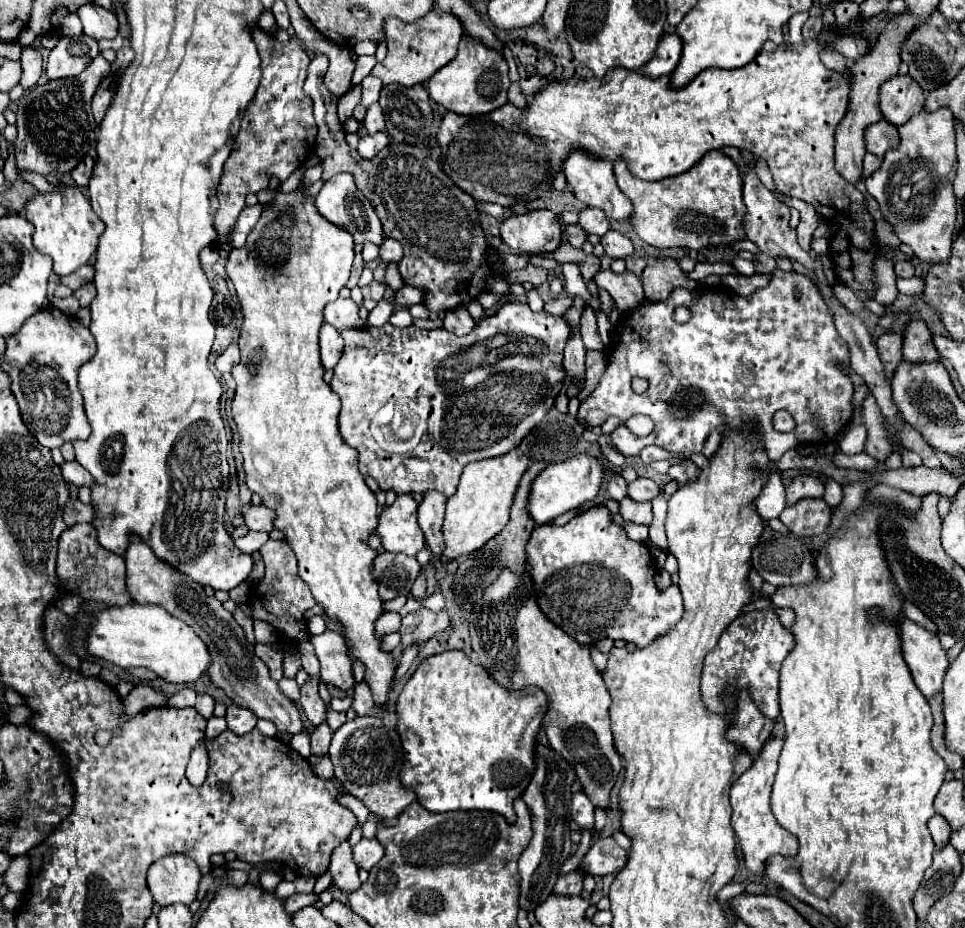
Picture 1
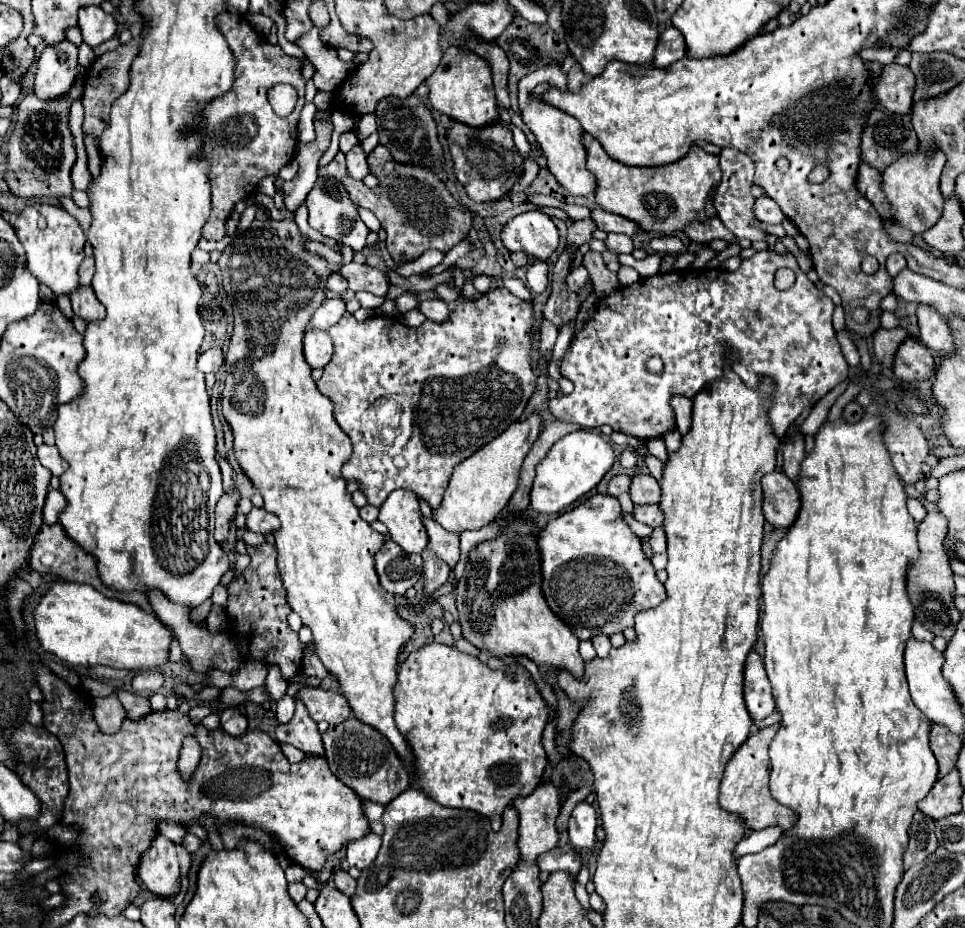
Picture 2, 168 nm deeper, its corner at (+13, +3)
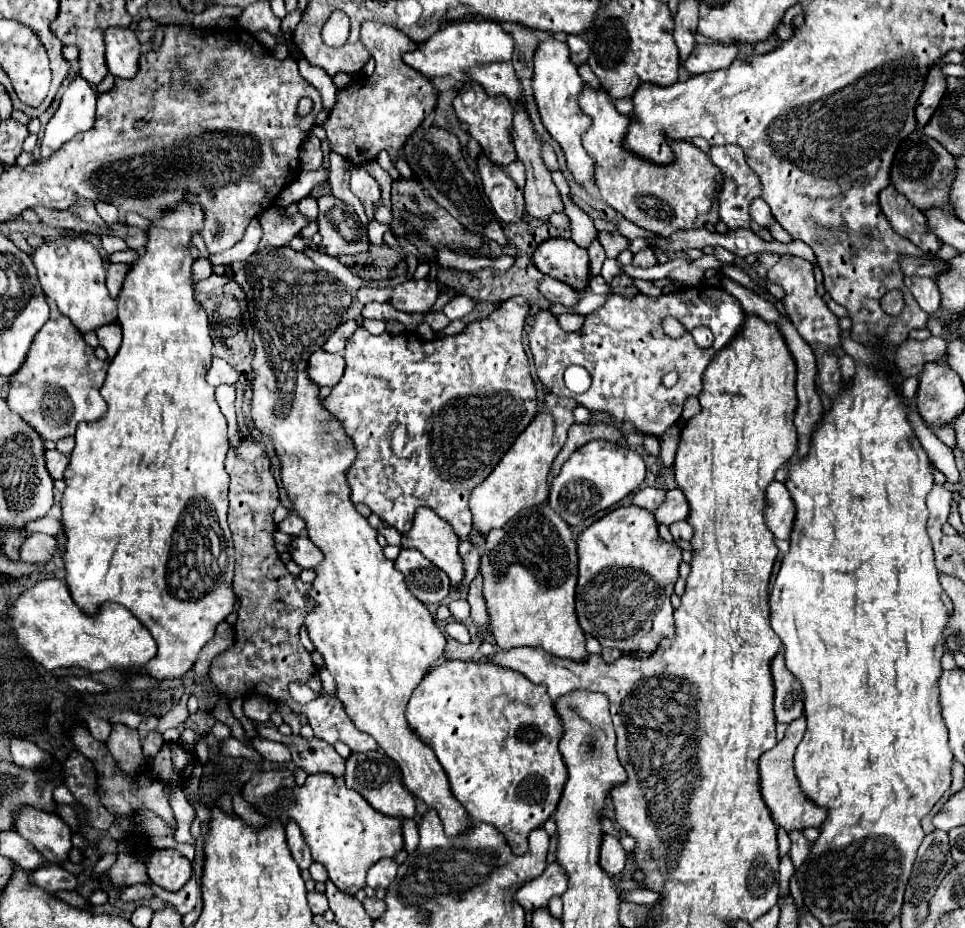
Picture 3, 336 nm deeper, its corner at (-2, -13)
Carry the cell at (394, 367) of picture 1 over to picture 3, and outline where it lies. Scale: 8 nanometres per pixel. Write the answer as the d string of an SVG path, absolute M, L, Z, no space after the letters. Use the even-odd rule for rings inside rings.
M513 296L489 318L475 320L467 324L461 334L441 340L423 340L413 336L413 332L383 332L373 336L367 330L357 328L345 346L345 374L323 400L323 406L343 422L345 432L357 448L357 460L347 476L351 500L355 504L367 504L371 512L401 534L411 528L415 510L427 506L449 522L463 542L469 540L471 512L467 500L471 490L491 474L517 436L539 412L537 390L521 342L529 310L531 308L523 296ZM373 394L377 394L377 398L373 398ZM401 460L411 460L405 462L411 466L399 466Z

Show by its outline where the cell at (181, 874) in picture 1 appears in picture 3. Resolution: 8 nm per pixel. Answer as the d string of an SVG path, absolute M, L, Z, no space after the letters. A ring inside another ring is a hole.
M155 850L145 866L151 882L169 892L181 890L191 878L191 862L177 850Z

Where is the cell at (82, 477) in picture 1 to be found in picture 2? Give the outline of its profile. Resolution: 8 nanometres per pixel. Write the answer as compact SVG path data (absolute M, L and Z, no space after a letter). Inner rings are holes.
M40 444L38 446L38 460L42 466L46 466L54 476L60 476L68 470L68 464L66 460L60 458L58 450L54 446L48 446L48 444Z

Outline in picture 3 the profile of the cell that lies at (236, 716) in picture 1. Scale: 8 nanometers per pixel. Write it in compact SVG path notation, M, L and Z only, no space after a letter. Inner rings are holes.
M255 736L255 738L251 738L251 746L265 760L273 760L273 762L287 762L287 760L291 760L291 754L287 752L287 746L283 746L279 742L271 742L271 740L265 740L261 736Z

